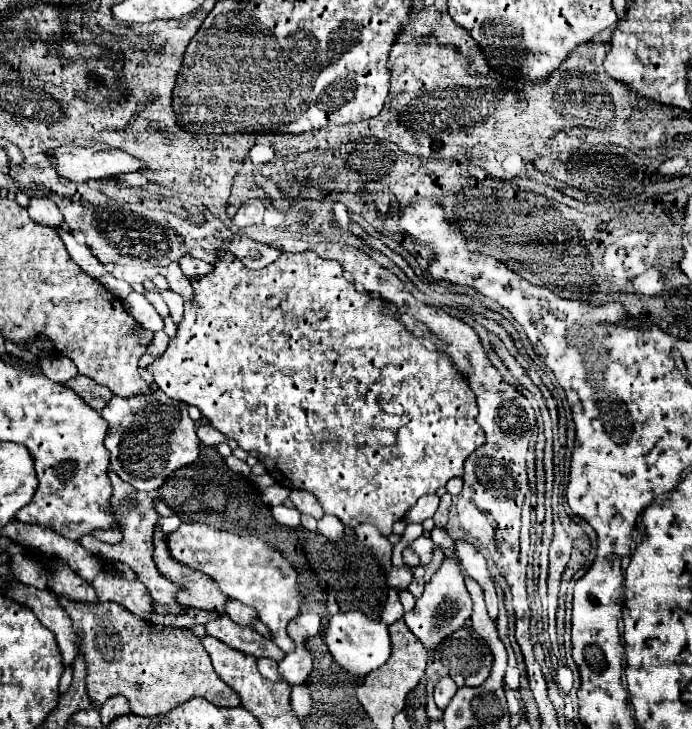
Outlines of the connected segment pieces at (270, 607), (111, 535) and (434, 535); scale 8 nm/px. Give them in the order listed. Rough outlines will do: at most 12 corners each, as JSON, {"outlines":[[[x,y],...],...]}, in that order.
{"outlines":[[[206,524],[168,534],[178,562],[252,606],[286,654],[306,594],[256,534]],[[95,530],[92,535],[101,542],[117,544],[119,530]],[[434,526],[430,538],[444,548],[444,556],[456,554],[452,550],[452,538],[446,528]]]}

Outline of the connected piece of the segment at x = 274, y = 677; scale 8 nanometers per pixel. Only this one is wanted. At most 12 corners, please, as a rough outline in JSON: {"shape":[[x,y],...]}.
{"shape":[[270,658],[258,660],[258,670],[272,682],[284,680],[278,664]]}

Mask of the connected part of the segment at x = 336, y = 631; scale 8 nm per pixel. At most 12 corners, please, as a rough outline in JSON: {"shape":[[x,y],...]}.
{"shape":[[362,612],[332,616],[336,664],[366,676],[390,658],[388,626]]}

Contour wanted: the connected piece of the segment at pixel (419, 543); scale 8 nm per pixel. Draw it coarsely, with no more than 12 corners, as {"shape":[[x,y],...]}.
{"shape":[[420,536],[410,548],[428,566],[432,558],[432,540]]}

